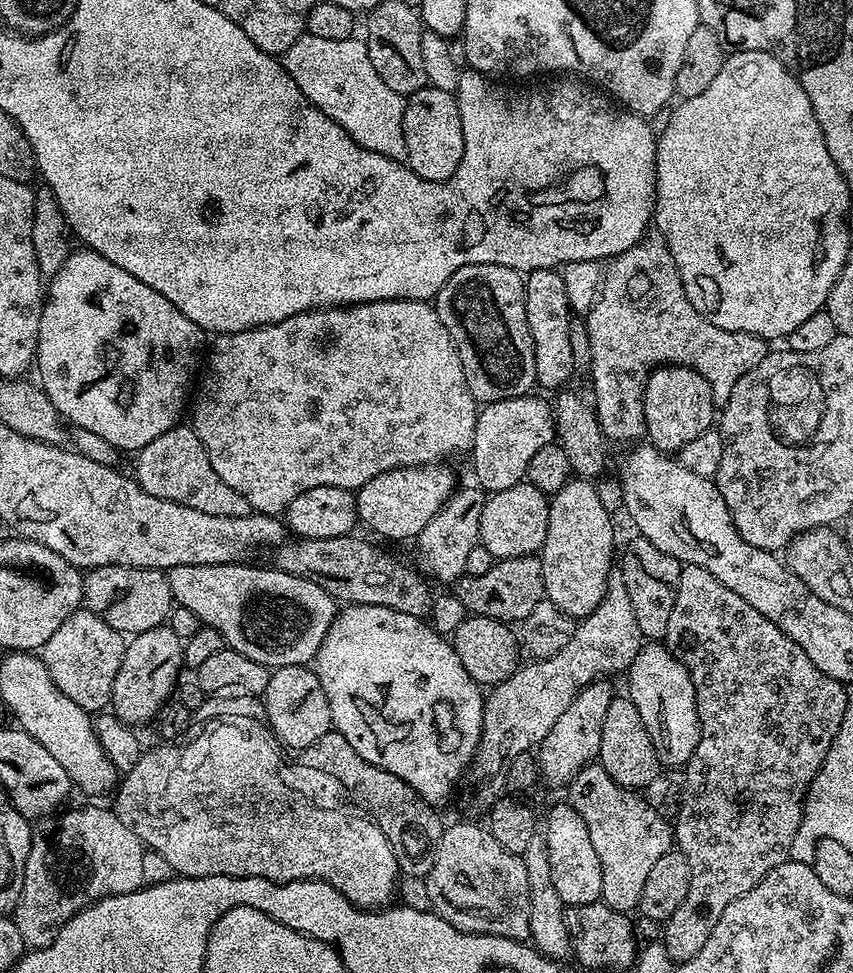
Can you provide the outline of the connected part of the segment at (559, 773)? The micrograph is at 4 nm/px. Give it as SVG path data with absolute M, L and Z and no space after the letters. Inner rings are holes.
M607 679L596 680L582 689L576 695L574 702L566 706L562 718L554 722L550 734L538 746L538 759L540 762L540 774L546 781L552 784L567 786L572 779L587 764L593 763L600 755L600 743L602 742L602 721L606 719L606 710L614 698L614 691Z

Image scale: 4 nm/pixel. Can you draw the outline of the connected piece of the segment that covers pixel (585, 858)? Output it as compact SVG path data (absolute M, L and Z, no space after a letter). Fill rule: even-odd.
M561 802L556 804L548 812L548 829L542 832L546 846L548 847L548 854L550 856L550 878L554 882L554 890L558 890L558 898L562 898L562 902L566 906L575 906L578 904L595 904L600 900L602 894L602 862L598 862L598 853L594 850L594 845L590 842L590 830L586 830L586 822L582 822L582 818L578 814L578 810L574 810L571 804Z

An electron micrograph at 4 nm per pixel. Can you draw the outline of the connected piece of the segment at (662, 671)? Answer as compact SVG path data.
M648 642L641 647L640 653L629 666L626 679L628 699L638 706L638 714L642 714L642 722L646 722L646 734L650 734L650 742L654 742L654 750L658 754L661 765L668 770L680 770L687 765L688 759L694 754L700 737L700 719L698 718L698 702L694 682L690 678L690 670L663 643Z

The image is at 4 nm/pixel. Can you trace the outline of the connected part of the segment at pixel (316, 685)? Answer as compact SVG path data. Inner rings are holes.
M295 664L275 669L269 675L262 699L268 728L287 744L310 746L310 742L318 742L322 734L333 731L330 698L326 698L326 690L311 667Z

